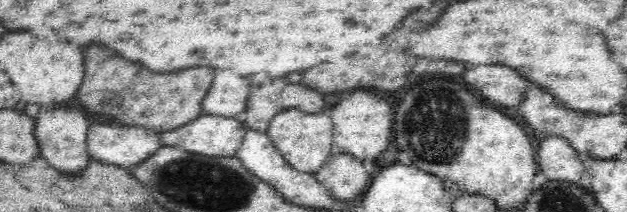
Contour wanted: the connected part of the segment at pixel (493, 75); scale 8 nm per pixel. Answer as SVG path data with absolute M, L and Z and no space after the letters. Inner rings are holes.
M474 66L464 72L464 80L500 106L518 106L530 86L528 80L506 66Z

